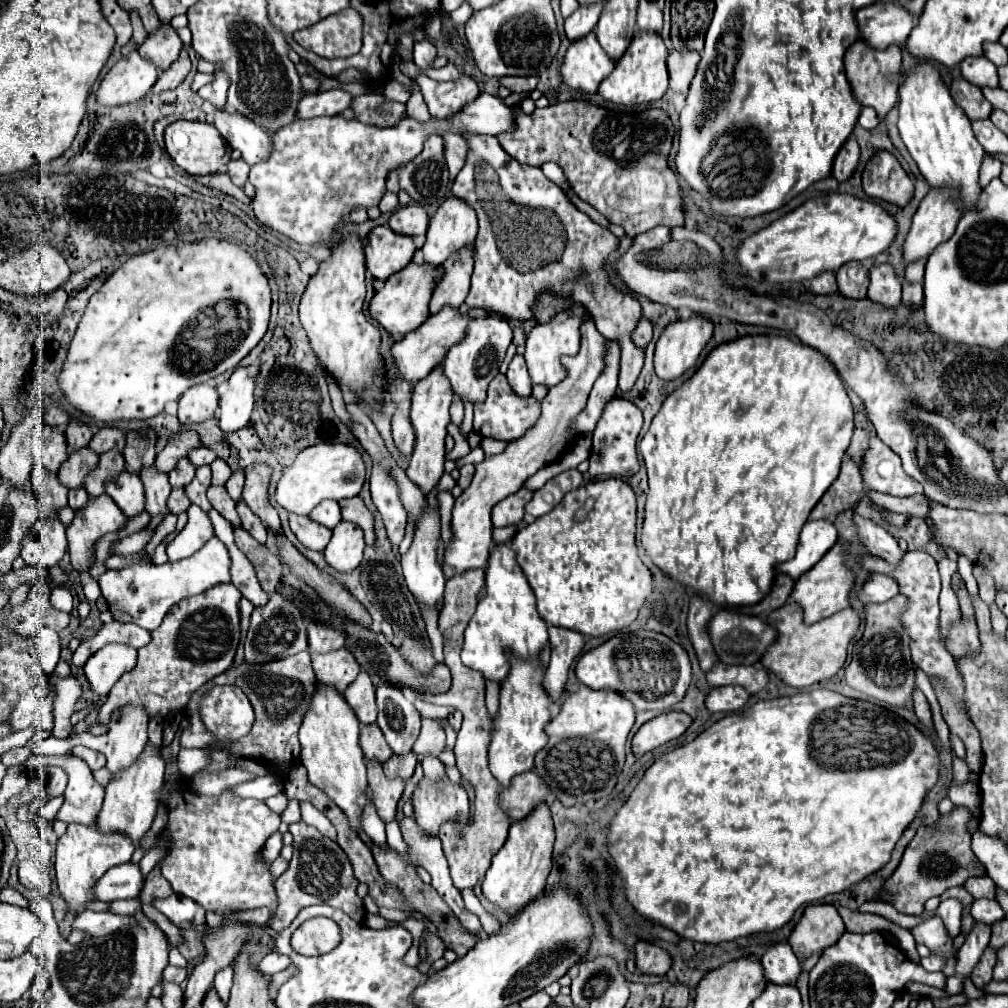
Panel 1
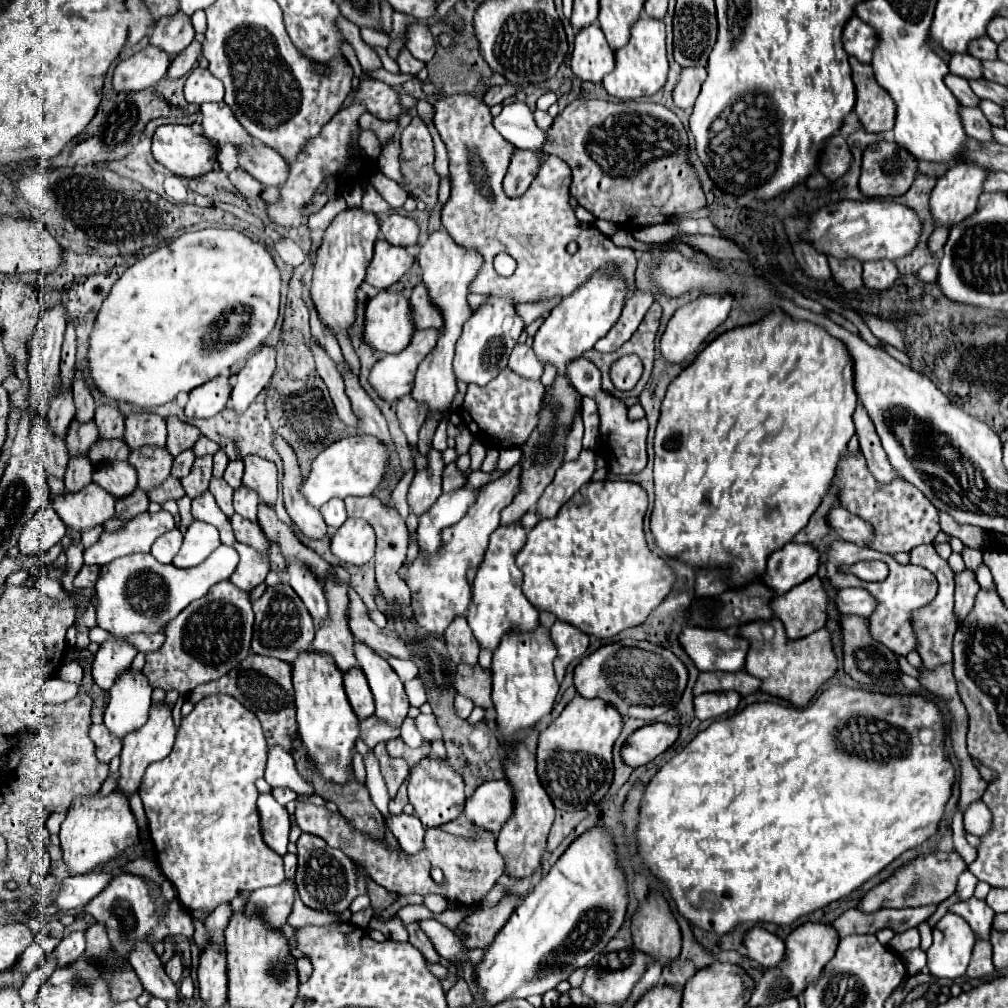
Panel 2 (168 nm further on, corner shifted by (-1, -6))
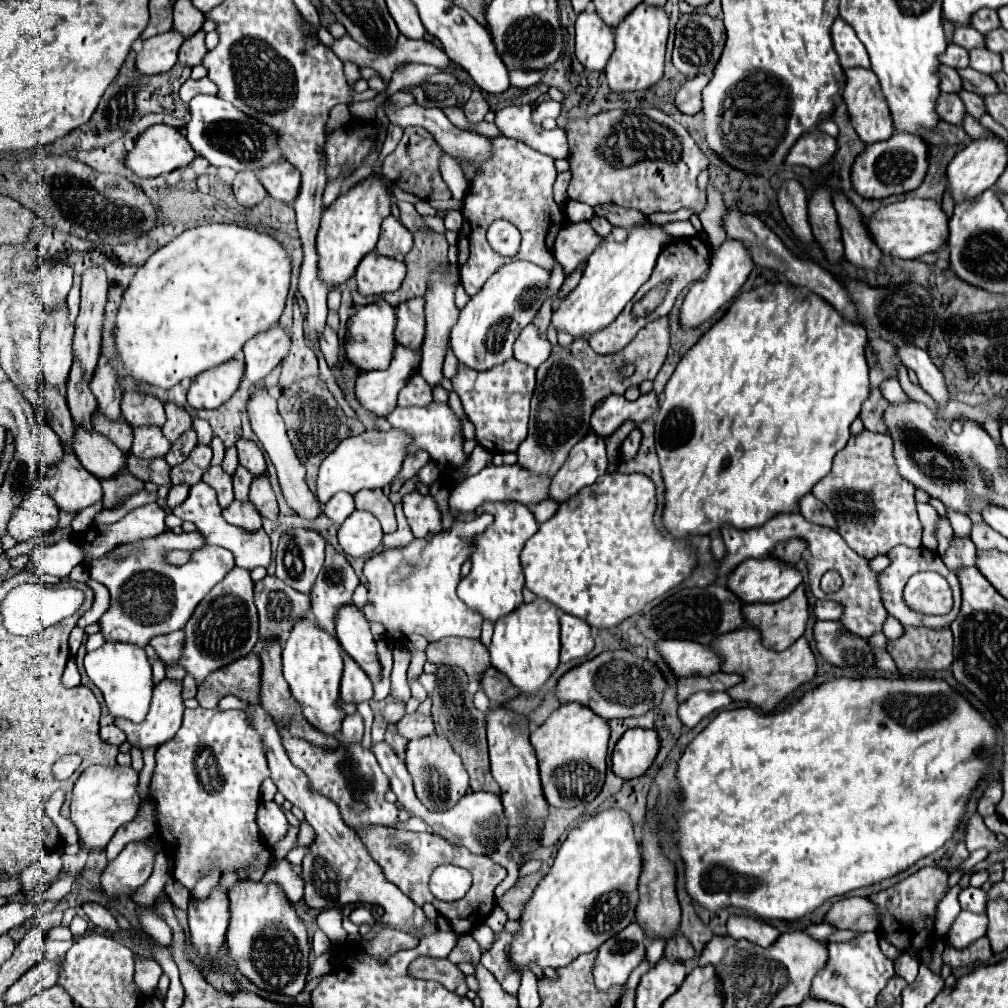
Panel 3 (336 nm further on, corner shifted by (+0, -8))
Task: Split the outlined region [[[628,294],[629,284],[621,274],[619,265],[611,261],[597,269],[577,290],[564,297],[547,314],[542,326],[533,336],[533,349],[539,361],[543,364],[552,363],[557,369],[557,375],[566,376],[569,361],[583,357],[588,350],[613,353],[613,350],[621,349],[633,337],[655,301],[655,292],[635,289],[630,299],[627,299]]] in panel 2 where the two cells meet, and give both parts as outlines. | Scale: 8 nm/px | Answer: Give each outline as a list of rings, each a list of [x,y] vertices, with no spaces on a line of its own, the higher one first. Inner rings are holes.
[[[611,261],[607,265],[601,266],[601,269],[597,269],[577,290],[564,297],[547,314],[542,326],[537,330],[536,335],[533,336],[533,349],[539,361],[542,361],[543,364],[552,363],[557,369],[557,375],[566,376],[569,361],[574,360],[574,358],[583,357],[586,351],[593,349],[594,344],[616,325],[616,321],[619,320],[627,301],[628,294],[629,284],[625,276],[621,274],[619,265],[615,265],[615,262]]]
[[[635,289],[634,295],[627,299],[616,325],[594,344],[593,349],[599,353],[613,353],[613,350],[621,349],[633,337],[654,301],[655,292]]]

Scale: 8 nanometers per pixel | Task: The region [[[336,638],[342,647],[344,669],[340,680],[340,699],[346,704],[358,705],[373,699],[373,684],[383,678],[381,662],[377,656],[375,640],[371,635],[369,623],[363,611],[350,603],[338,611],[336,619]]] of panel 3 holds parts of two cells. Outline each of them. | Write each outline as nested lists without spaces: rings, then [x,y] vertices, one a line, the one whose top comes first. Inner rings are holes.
[[[350,603],[338,611],[336,638],[343,653],[347,653],[355,660],[373,684],[383,678],[376,641],[371,635],[366,616],[363,611],[356,608],[356,605]]]
[[[343,653],[344,669],[340,680],[340,699],[346,704],[358,705],[361,702],[373,699],[374,688],[372,680],[366,676],[361,667]]]

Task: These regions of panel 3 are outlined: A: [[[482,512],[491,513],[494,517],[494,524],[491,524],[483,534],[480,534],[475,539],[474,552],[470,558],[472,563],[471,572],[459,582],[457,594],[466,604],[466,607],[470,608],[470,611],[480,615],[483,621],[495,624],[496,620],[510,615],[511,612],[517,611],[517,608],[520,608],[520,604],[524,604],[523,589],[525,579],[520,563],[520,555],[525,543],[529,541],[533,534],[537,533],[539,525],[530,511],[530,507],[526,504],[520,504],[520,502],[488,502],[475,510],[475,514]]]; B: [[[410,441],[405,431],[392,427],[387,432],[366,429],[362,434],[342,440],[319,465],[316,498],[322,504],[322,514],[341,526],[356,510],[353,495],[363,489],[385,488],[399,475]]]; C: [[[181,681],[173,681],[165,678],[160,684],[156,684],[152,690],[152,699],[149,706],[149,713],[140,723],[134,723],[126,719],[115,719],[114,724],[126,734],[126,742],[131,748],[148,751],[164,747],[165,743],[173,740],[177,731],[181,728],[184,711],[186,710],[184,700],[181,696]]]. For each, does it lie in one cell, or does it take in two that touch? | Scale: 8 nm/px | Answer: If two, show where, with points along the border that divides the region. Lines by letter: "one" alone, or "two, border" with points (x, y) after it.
A: one
B: two, border (352, 495), (346, 491), (340, 491), (322, 505)
C: one

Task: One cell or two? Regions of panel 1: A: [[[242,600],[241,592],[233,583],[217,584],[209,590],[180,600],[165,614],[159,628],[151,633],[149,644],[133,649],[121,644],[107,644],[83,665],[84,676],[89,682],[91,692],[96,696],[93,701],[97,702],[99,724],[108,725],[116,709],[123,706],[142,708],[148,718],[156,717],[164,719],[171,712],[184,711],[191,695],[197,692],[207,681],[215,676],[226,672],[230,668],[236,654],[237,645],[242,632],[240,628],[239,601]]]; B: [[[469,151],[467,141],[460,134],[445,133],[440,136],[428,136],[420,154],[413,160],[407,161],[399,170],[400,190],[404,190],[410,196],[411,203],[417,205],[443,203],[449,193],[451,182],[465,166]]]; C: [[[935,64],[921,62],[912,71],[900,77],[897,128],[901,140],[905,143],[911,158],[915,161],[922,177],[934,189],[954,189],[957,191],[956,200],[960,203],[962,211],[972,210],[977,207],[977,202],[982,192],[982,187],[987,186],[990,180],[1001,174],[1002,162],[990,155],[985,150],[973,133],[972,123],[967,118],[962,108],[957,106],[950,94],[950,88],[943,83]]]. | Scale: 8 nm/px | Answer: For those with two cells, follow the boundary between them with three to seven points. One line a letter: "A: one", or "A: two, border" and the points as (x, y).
A: two, border (138, 649), (135, 665), (112, 686), (99, 707)
B: two, border (442, 135), (444, 158), (451, 181)
C: two, border (985, 154), (982, 157), (979, 168), (979, 183), (981, 187)

